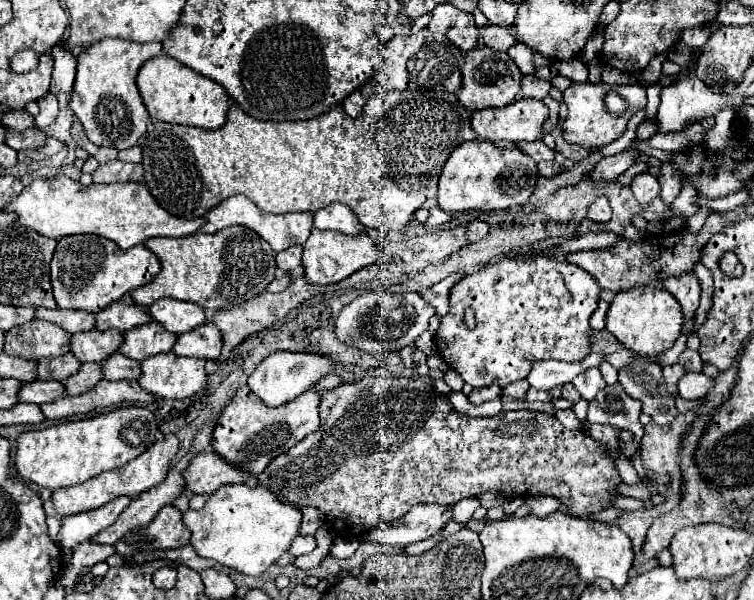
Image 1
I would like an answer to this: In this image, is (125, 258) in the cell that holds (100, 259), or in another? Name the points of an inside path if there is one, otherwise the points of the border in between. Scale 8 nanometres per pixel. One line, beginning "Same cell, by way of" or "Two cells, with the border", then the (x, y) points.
Same cell, by way of (111, 265)

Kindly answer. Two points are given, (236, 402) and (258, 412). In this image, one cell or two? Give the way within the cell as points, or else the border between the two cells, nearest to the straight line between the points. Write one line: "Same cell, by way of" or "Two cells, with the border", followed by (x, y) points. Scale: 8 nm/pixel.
Same cell, by way of (245, 413)

